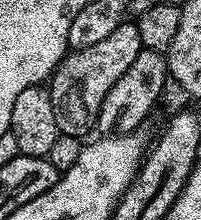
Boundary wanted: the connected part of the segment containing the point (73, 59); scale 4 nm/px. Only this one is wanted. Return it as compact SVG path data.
M124 22L107 38L101 38L101 42L93 42L93 46L77 48L64 55L49 77L53 114L57 118L60 133L83 138L90 128L96 127L105 94L111 89L113 82L117 82L117 78L121 78L121 74L129 70L133 58L137 58L137 54L143 49L135 23Z

